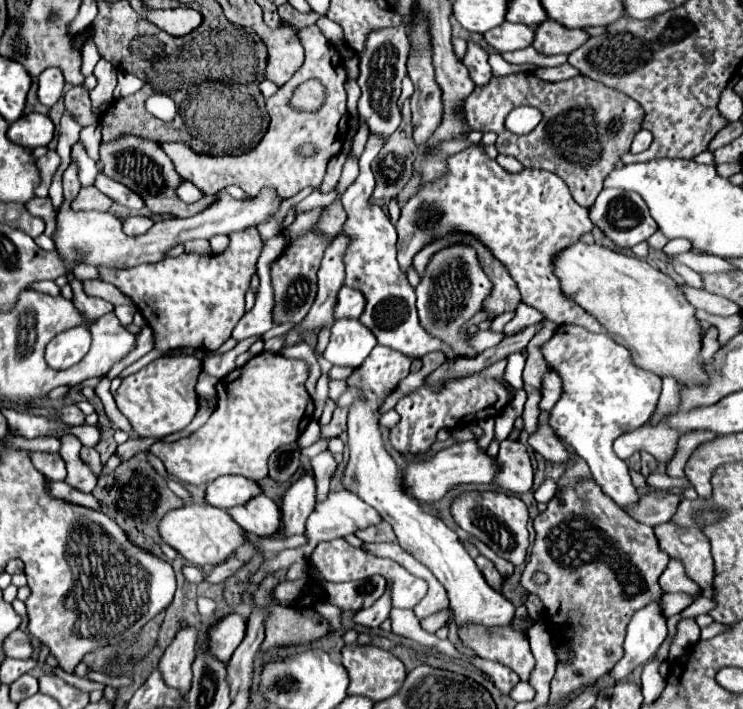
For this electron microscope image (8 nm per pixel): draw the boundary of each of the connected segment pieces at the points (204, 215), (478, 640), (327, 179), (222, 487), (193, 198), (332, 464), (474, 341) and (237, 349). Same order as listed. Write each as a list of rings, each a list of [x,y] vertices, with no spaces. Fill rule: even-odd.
[[[265,190],[255,200],[235,200],[227,192],[219,192],[217,200],[207,206],[203,212],[189,216],[189,218],[169,218],[153,224],[153,228],[137,238],[129,238],[121,232],[121,220],[117,220],[109,212],[73,212],[67,204],[61,206],[57,218],[57,230],[53,234],[55,250],[59,252],[61,260],[67,268],[67,278],[73,280],[73,268],[77,264],[91,264],[91,266],[107,266],[107,268],[133,268],[145,262],[159,262],[165,258],[165,252],[175,246],[183,244],[193,238],[211,238],[215,234],[229,234],[235,230],[243,230],[249,226],[257,226],[269,214],[279,208],[281,200],[273,190]]]
[[[469,624],[467,628],[459,628],[459,636],[463,644],[473,648],[479,658],[501,662],[515,670],[521,682],[529,682],[529,676],[535,668],[535,658],[525,634],[519,634],[509,626],[489,630]]]
[[[339,153],[337,156],[332,158],[327,166],[327,172],[323,178],[323,181],[320,185],[320,192],[325,194],[325,192],[329,192],[333,186],[336,186],[341,174],[343,165],[346,161],[346,156],[344,153]]]
[[[221,476],[207,486],[205,502],[215,508],[231,508],[245,504],[257,494],[261,494],[261,490],[253,480],[247,480],[243,476]]]
[[[185,182],[185,184],[181,184],[181,188],[177,190],[177,196],[183,202],[193,204],[193,202],[197,202],[197,200],[203,198],[203,192],[199,192],[199,188],[195,188],[195,184]]]
[[[321,452],[319,456],[315,456],[311,460],[313,464],[313,474],[317,480],[317,500],[325,500],[327,492],[329,492],[329,480],[333,476],[333,472],[337,470],[337,460],[333,456],[333,452]]]
[[[479,330],[471,338],[469,338],[469,344],[472,348],[477,350],[477,353],[483,352],[490,347],[496,346],[503,339],[503,333],[492,332],[491,330]]]
[[[251,336],[251,338],[243,340],[243,342],[238,342],[233,349],[226,353],[207,358],[204,361],[204,370],[218,380],[223,379],[236,368],[236,357],[247,351],[247,348],[249,348],[255,340],[259,340],[259,336]]]

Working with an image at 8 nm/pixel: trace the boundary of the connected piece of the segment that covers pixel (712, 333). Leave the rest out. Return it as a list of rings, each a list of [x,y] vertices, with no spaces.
[[[709,326],[709,330],[703,334],[703,340],[701,340],[701,358],[703,358],[705,364],[709,364],[713,354],[719,350],[717,336],[719,336],[717,326]]]

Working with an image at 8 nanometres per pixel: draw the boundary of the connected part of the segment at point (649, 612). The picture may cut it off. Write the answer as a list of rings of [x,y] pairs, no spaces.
[[[649,604],[643,610],[635,612],[627,626],[625,654],[609,672],[615,678],[615,682],[625,680],[637,666],[643,666],[647,664],[647,660],[653,660],[665,638],[667,626],[659,604]]]

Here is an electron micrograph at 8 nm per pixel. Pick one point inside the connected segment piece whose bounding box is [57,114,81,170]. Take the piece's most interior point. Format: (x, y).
(68, 131)

